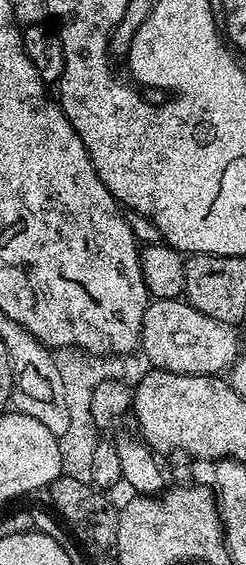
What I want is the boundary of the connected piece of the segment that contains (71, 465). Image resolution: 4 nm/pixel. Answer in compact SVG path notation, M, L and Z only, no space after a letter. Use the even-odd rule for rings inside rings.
M58 347L53 350L53 360L56 369L60 372L60 381L64 389L70 394L67 407L69 409L68 430L59 436L58 444L61 451L62 472L73 477L76 481L92 483L92 467L97 464L98 445L100 443L100 429L92 417L90 405L90 393L94 391L101 381L106 379L117 379L125 382L126 363L125 356L92 356L87 351L78 347Z

